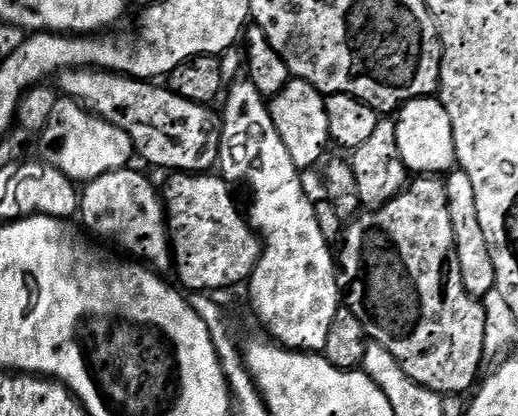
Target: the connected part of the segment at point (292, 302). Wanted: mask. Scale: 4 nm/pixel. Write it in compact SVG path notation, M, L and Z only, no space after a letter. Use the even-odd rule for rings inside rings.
M240 80L240 84L235 84L232 88L230 85L225 96L227 109L221 112L223 142L219 146L217 168L228 185L247 184L251 191L249 223L261 237L259 261L249 281L251 308L255 311L256 318L263 323L263 328L267 331L264 333L275 343L292 350L319 354L325 346L325 338L329 338L329 326L333 326L333 318L341 307L337 260L332 245L325 234L321 234L321 226L317 226L316 201L307 197L307 188L299 177L302 176L301 169L293 162L293 158L289 158L289 150L285 150L281 134L277 134L277 126L273 126L268 101L257 90L257 86L253 86L251 80Z

